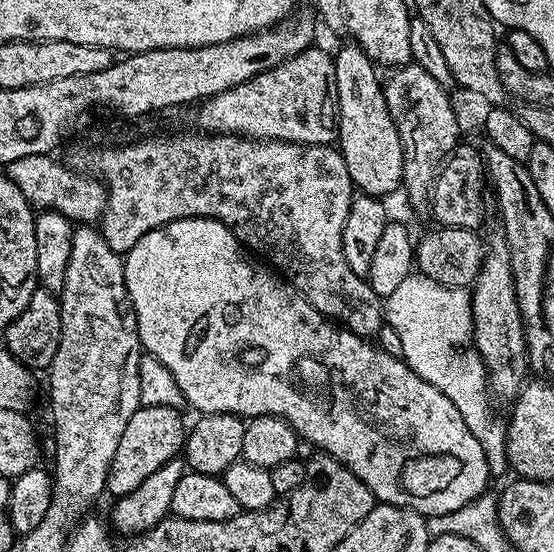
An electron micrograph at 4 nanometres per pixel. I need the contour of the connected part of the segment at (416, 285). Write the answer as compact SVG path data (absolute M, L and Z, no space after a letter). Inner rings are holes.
M413 272L384 299L382 309L385 323L394 328L401 339L403 359L408 367L437 387L462 413L463 422L486 453L489 473L493 477L506 474L507 431L494 424L490 410L487 370L473 340L471 291L467 287L442 285L422 273Z

